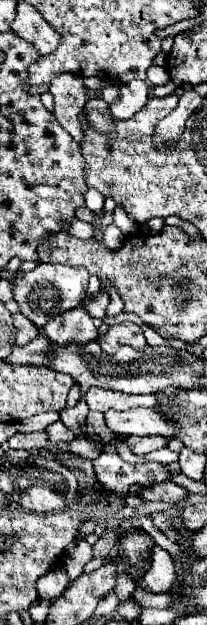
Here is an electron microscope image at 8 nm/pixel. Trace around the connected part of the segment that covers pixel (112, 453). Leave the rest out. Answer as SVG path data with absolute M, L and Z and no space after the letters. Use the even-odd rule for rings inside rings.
M113 444L101 446L101 454L93 460L93 466L95 466L99 482L107 490L119 494L125 500L125 506L131 506L131 508L145 506L147 500L143 500L141 492L149 488L151 484L165 482L169 478L167 466L159 462L127 464L125 460L121 460ZM135 484L139 484L139 490L131 492L131 486Z

